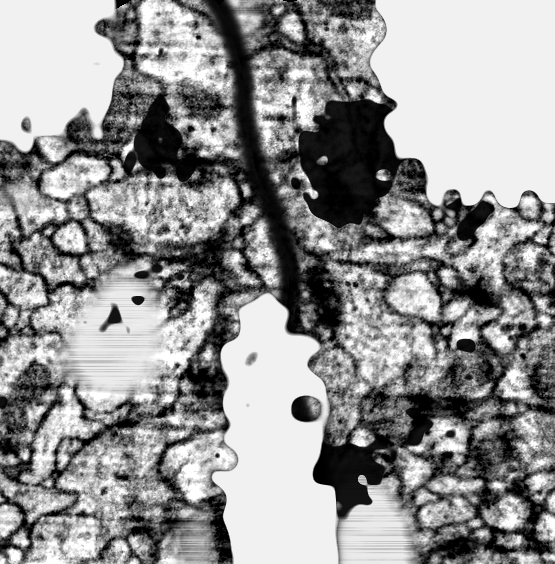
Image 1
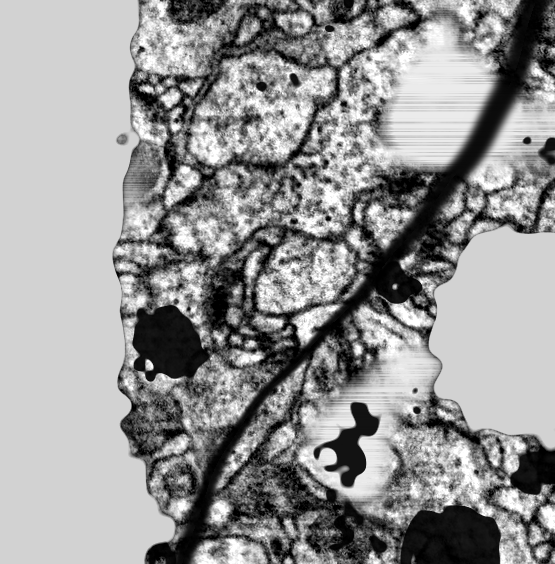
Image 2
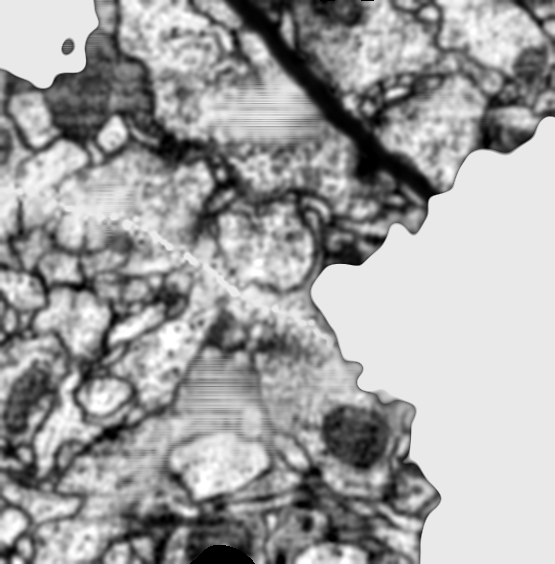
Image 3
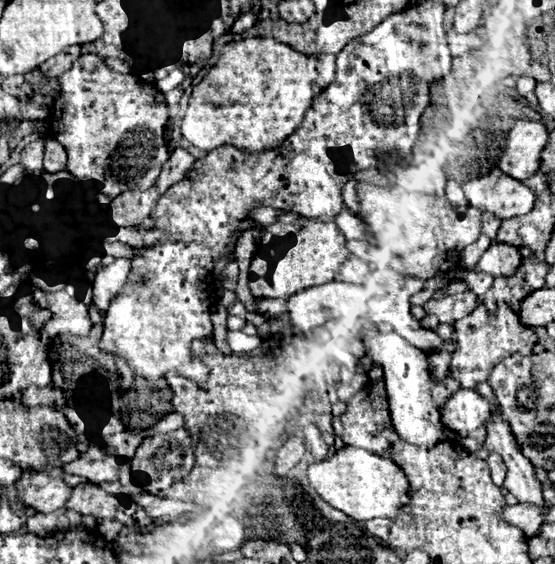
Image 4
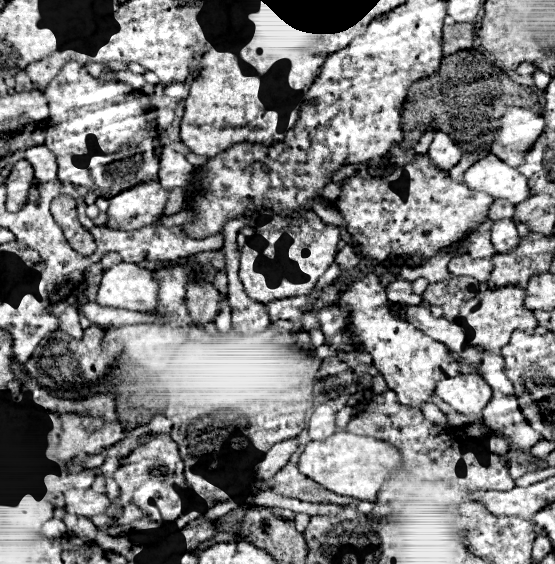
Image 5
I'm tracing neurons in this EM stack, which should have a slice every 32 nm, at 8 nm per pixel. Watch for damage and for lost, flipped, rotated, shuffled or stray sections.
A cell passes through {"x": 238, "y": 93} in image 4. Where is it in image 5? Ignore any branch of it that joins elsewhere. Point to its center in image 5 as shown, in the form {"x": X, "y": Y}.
{"x": 249, "y": 91}

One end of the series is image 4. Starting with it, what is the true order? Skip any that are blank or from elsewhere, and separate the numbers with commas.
4, 2, 1, 3, 5

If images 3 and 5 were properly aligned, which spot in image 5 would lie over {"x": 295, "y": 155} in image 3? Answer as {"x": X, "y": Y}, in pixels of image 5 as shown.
{"x": 263, "y": 178}

